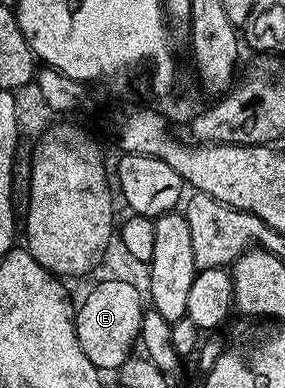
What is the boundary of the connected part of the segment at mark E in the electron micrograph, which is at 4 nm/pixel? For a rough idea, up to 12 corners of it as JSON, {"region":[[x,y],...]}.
{"region":[[101,281],[75,309],[97,370],[128,362],[146,306],[129,281]]}

